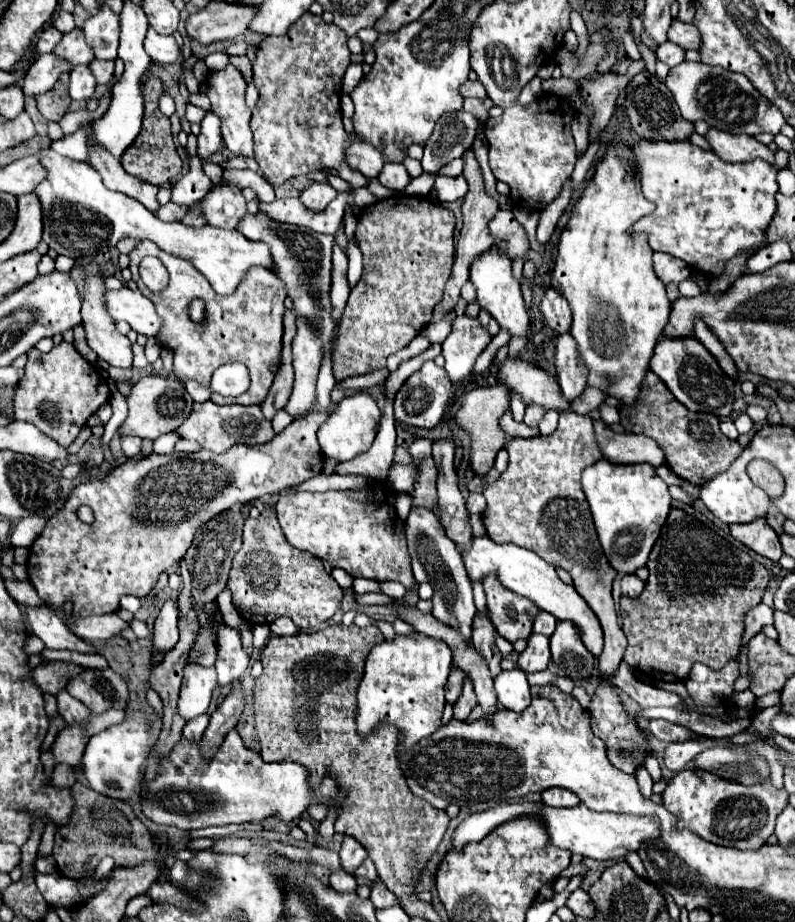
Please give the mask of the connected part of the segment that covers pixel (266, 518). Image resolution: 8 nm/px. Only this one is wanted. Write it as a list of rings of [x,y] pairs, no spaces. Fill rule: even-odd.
[[[273,511],[261,513],[257,521],[245,521],[243,547],[233,557],[227,589],[241,617],[249,621],[275,621],[285,615],[301,629],[315,629],[329,621],[341,609],[343,599],[341,587],[325,571],[323,561],[287,543]]]

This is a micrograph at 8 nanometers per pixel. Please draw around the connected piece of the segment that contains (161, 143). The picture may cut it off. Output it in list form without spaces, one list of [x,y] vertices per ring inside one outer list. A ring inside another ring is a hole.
[[[147,73],[147,79],[143,83],[143,103],[145,103],[145,113],[143,113],[143,125],[141,125],[141,133],[139,137],[125,149],[123,157],[121,157],[121,165],[127,173],[139,177],[141,181],[147,181],[151,185],[165,185],[167,181],[171,181],[175,175],[179,175],[181,171],[181,157],[177,155],[177,149],[173,145],[173,137],[171,137],[171,123],[169,119],[159,111],[157,107],[157,99],[161,95],[163,83],[155,73]]]

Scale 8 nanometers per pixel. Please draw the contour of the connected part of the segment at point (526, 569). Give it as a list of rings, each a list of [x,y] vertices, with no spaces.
[[[487,535],[473,539],[471,549],[467,551],[467,557],[463,557],[465,569],[469,573],[471,579],[483,579],[487,573],[495,571],[499,581],[503,583],[503,587],[511,589],[517,595],[523,595],[527,599],[531,599],[541,611],[547,611],[551,615],[555,615],[557,619],[567,619],[571,623],[575,623],[575,627],[581,633],[581,639],[585,643],[585,647],[599,657],[603,651],[603,631],[601,631],[601,623],[597,619],[597,615],[591,611],[591,607],[585,603],[585,599],[575,591],[573,585],[565,585],[557,573],[555,567],[551,567],[549,563],[545,563],[541,557],[537,557],[533,551],[517,547],[513,543],[503,543],[497,545],[495,541],[491,541]]]

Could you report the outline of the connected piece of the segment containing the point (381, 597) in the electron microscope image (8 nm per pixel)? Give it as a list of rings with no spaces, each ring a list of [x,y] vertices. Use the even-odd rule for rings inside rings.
[[[366,593],[363,595],[356,595],[356,600],[361,605],[374,605],[374,604],[390,604],[395,602],[394,599],[387,597],[387,595],[382,593]]]

